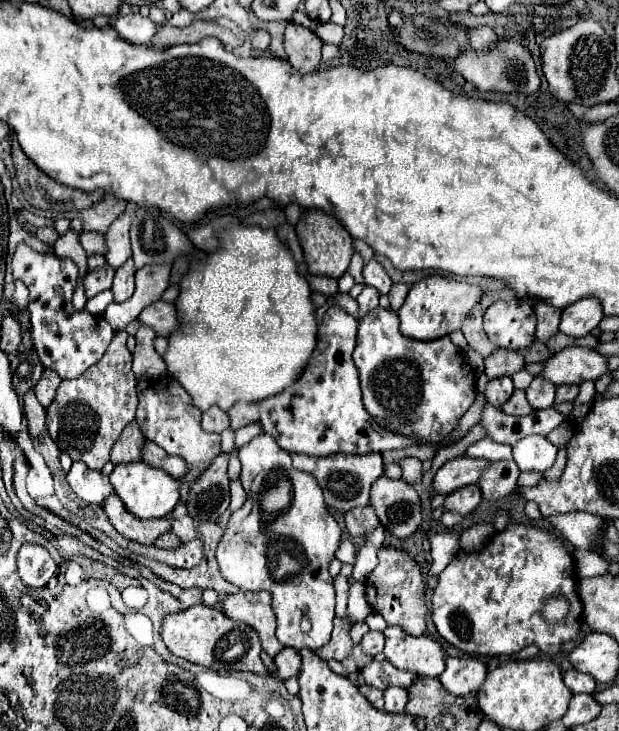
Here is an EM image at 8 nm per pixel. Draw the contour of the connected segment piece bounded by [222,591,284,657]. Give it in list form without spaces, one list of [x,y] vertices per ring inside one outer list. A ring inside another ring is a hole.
[[[246,591],[246,593],[228,595],[222,601],[222,609],[224,615],[230,617],[232,621],[244,621],[254,631],[258,631],[262,649],[270,657],[276,657],[284,649],[274,635],[276,617],[272,611],[272,595],[268,591],[256,591],[256,593]]]

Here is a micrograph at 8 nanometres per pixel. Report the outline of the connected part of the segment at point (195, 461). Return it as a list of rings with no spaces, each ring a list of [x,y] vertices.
[[[172,379],[172,391],[170,387],[158,383],[158,387],[148,387],[138,391],[138,409],[136,409],[136,423],[140,425],[144,437],[148,441],[158,443],[168,455],[182,457],[188,463],[188,473],[192,473],[196,467],[204,465],[208,467],[216,455],[222,453],[220,447],[220,435],[206,433],[200,427],[200,415],[202,411],[192,405],[190,395]]]

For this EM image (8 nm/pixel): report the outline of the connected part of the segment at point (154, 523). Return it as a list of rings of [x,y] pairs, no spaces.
[[[114,493],[108,499],[104,499],[102,509],[108,515],[110,523],[114,525],[114,529],[128,541],[150,545],[156,537],[160,537],[162,533],[166,533],[170,529],[168,519],[148,519],[148,521],[144,521],[144,519],[130,515],[124,509],[122,501],[116,499]]]

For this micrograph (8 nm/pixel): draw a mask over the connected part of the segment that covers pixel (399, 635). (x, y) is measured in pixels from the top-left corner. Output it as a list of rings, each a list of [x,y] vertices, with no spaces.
[[[400,627],[384,629],[386,659],[404,671],[412,671],[418,677],[440,677],[444,671],[444,651],[440,643],[428,635],[412,637]]]

